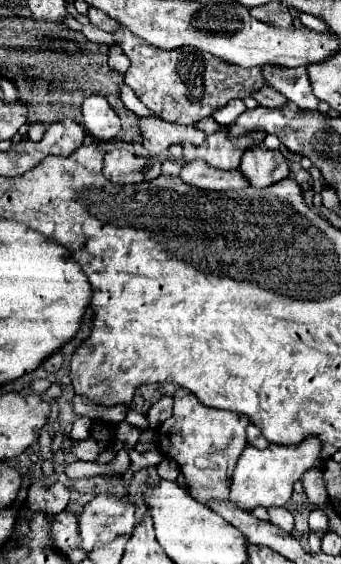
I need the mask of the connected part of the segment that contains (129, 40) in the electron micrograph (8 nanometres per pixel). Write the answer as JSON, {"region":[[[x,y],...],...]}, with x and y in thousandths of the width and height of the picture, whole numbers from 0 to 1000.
{"region":[[[352,48],[334,59],[346,80],[381,105],[381,122],[364,129],[364,147],[393,158],[405,176],[481,215],[569,222],[587,211],[622,204],[633,193],[651,193],[674,176],[710,176],[751,161],[774,144],[633,144],[633,105],[616,94],[587,94],[569,87],[516,87],[475,90],[440,83],[422,69],[405,69],[393,59]]]}

